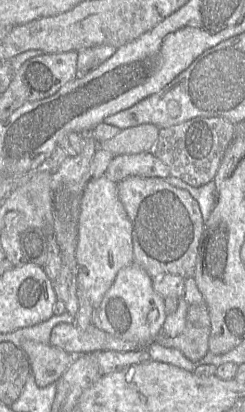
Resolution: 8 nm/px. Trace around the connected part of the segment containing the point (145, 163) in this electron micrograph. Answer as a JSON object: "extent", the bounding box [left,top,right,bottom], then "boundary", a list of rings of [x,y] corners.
{"extent":[104,152,169,183],"boundary":[[[152,152],[116,155],[112,158],[104,174],[104,176],[115,183],[129,176],[165,179],[169,175],[169,167]]]}

